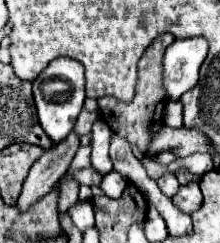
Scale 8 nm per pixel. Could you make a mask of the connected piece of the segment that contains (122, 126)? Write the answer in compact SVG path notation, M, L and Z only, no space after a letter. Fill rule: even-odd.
M164 34L158 36L144 52L144 56L138 62L138 80L136 80L136 96L130 104L124 104L116 98L104 96L100 98L98 106L100 106L100 114L102 118L108 122L108 126L112 128L114 134L124 136L132 146L136 146L140 152L146 150L146 146L150 146L150 134L154 134L154 130L158 126L162 126L162 108L166 102L164 90L162 90L162 60L164 60L164 50L174 42L174 36Z

